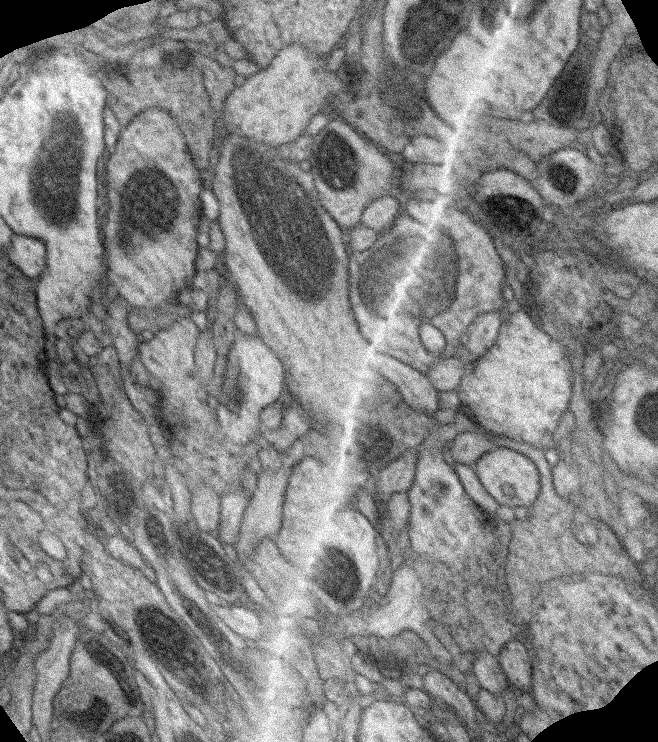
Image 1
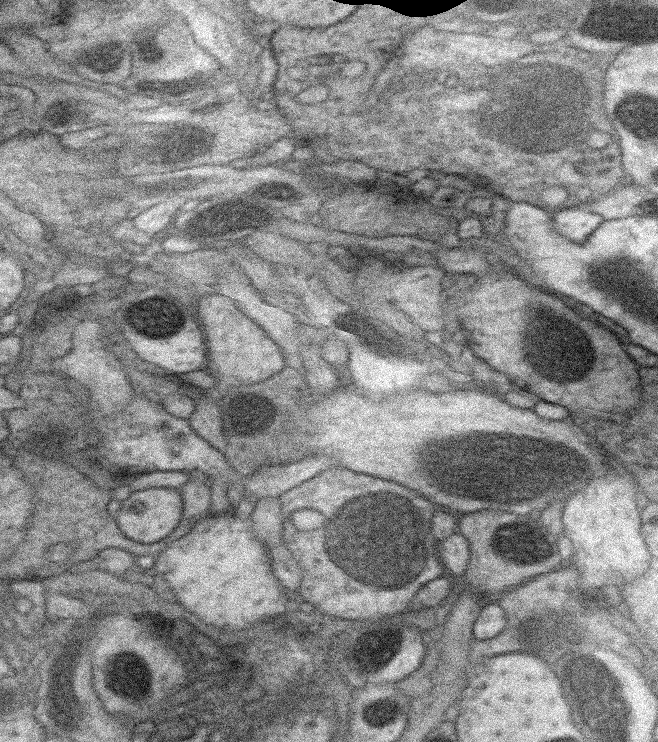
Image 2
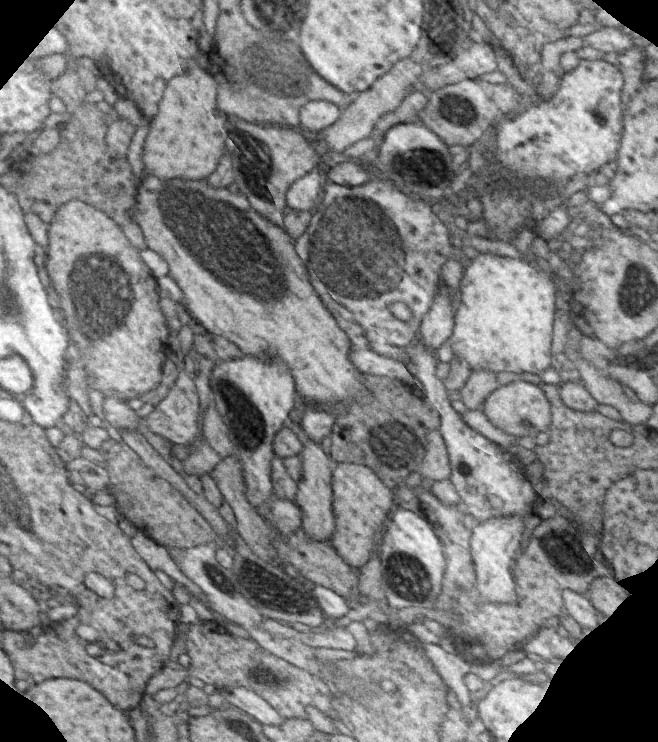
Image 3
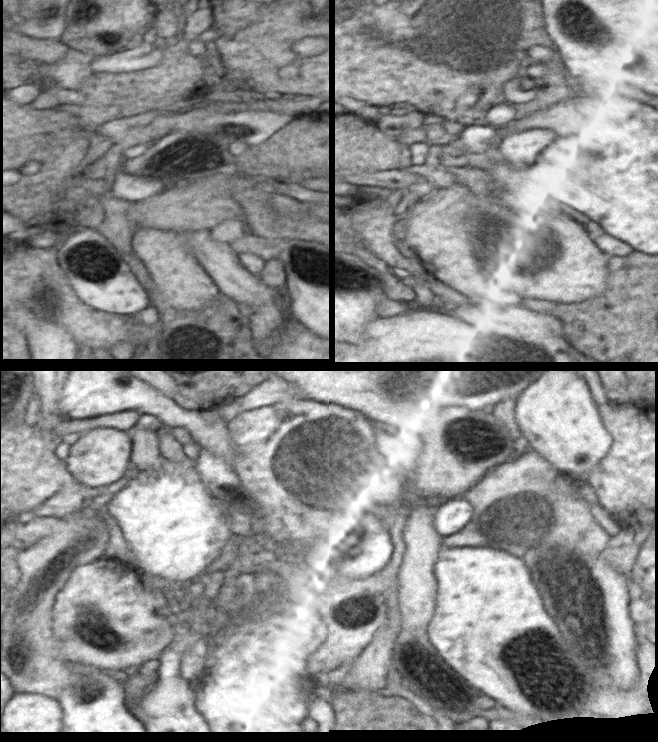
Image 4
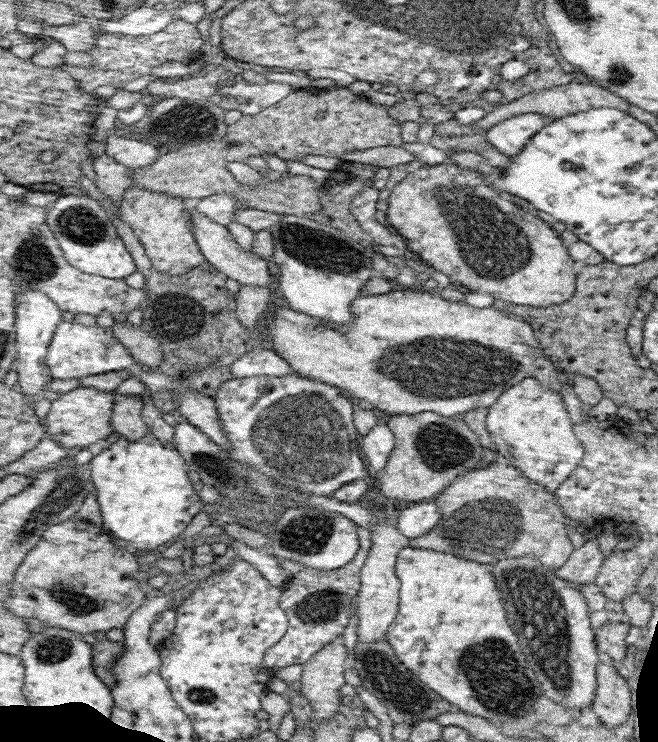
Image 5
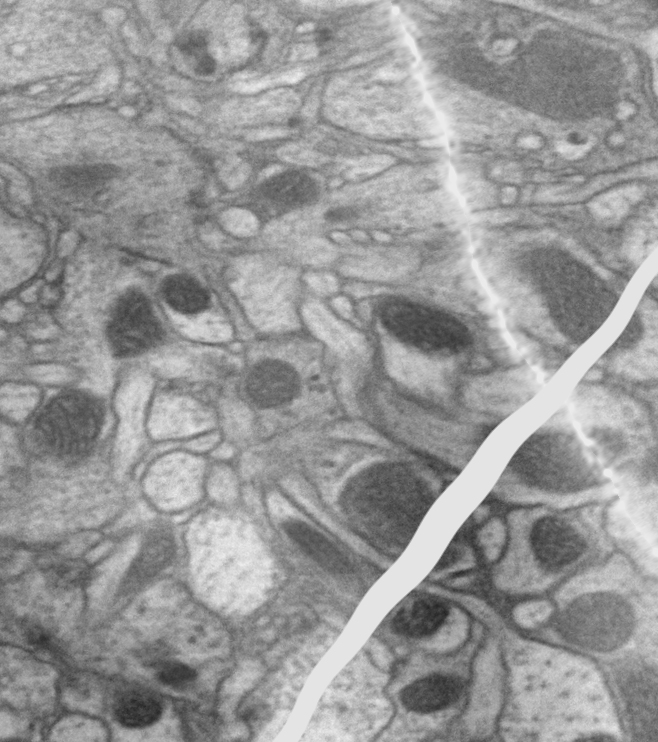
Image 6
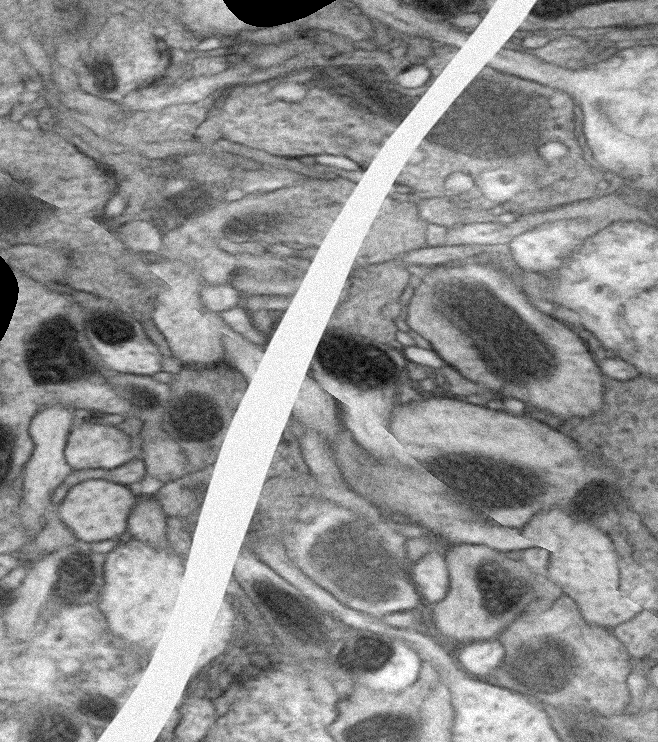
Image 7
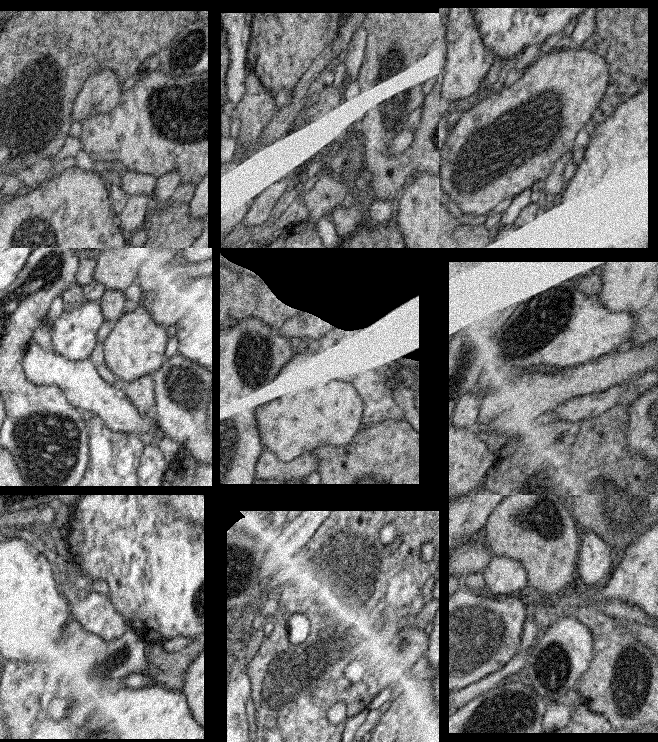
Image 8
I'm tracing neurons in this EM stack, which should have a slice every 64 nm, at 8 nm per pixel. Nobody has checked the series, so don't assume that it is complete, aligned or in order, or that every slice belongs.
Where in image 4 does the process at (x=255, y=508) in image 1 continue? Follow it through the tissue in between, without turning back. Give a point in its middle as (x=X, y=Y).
(x=220, y=262)

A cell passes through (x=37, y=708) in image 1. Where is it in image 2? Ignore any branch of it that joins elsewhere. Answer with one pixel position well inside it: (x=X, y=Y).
(x=209, y=29)

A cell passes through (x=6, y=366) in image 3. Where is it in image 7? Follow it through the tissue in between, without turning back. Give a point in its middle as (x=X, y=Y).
(x=541, y=250)

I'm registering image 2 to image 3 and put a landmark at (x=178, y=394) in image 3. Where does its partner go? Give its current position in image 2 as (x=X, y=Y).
(x=429, y=312)

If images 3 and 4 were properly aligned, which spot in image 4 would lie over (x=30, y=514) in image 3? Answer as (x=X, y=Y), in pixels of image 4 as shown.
(x=415, y=52)

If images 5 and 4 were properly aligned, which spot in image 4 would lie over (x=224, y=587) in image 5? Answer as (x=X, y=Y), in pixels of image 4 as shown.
(x=255, y=618)

